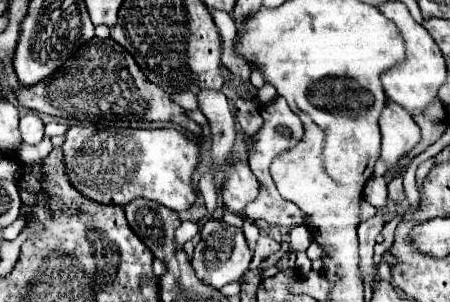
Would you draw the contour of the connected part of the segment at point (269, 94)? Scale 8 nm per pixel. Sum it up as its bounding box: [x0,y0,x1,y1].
[257,84,277,106]

